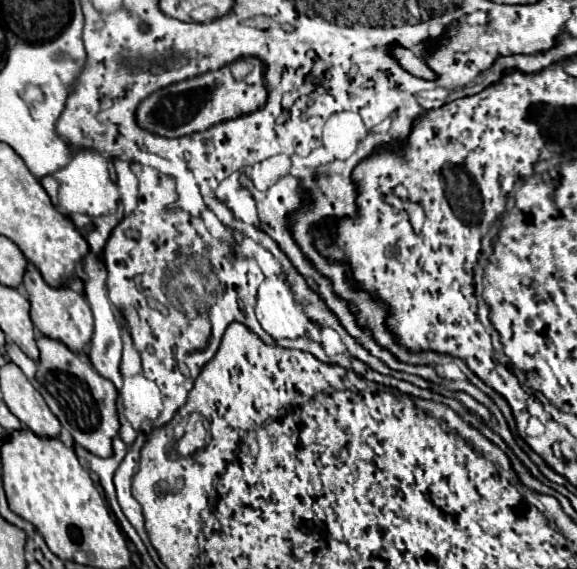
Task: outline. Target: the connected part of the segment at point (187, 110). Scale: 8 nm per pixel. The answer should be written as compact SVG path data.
M248 60L252 62L252 70L244 80L234 80L230 74L230 66L224 66L216 72L206 72L204 76L196 76L178 84L170 84L154 94L150 94L146 100L140 102L140 106L136 108L136 124L140 128L144 128L146 132L152 132L156 136L166 136L166 138L180 138L192 132L202 132L208 130L210 126L224 122L224 120L232 120L236 116L242 116L246 112L254 112L258 110L264 102L266 102L266 88L264 88L264 80L262 80L262 64L258 64L256 60Z

